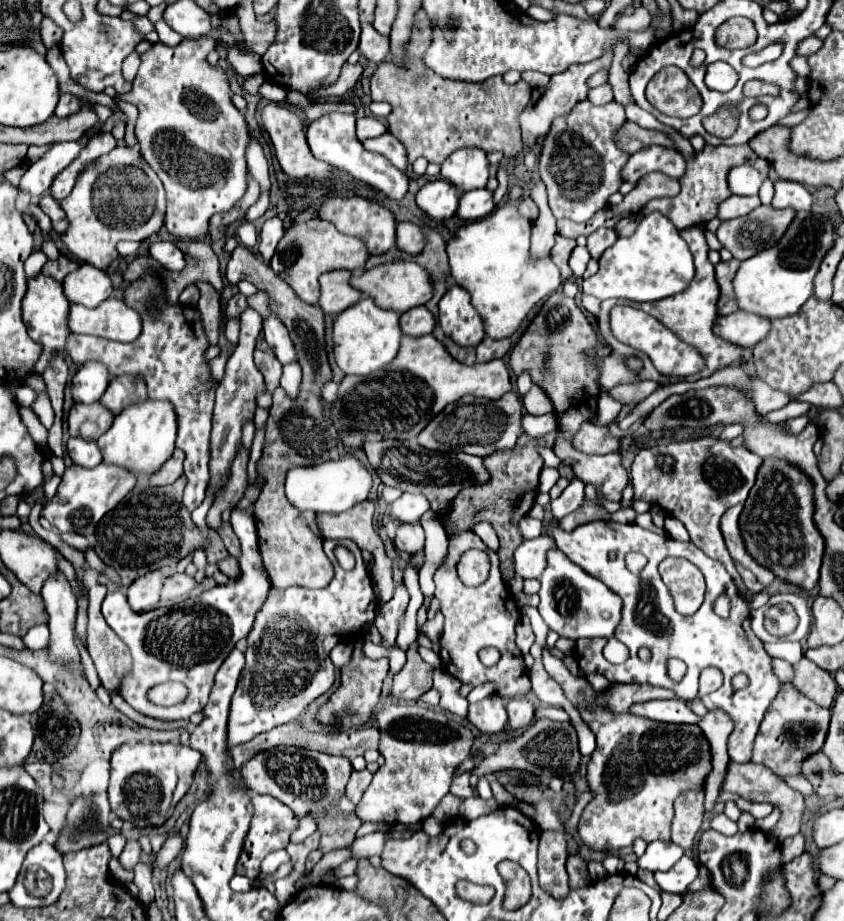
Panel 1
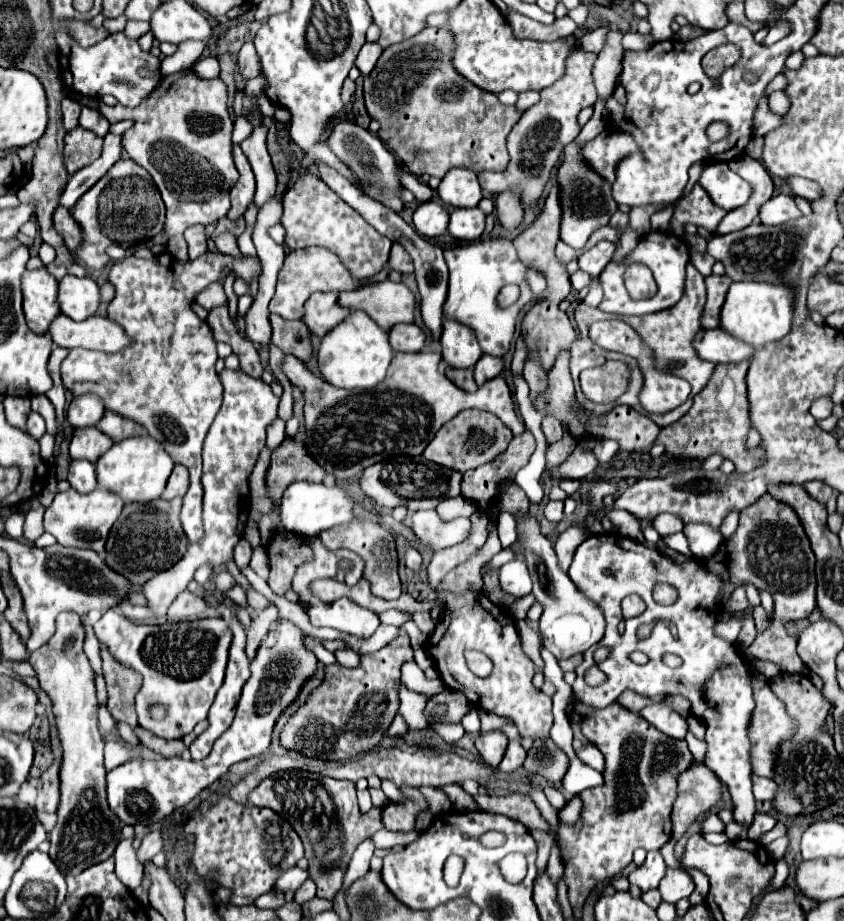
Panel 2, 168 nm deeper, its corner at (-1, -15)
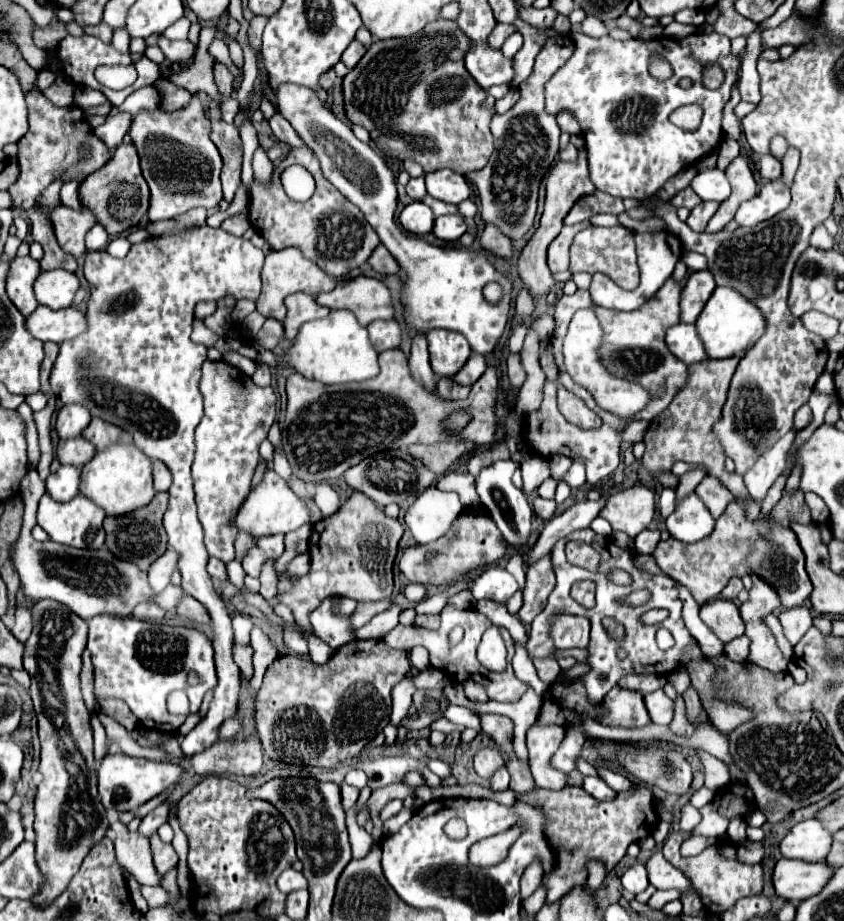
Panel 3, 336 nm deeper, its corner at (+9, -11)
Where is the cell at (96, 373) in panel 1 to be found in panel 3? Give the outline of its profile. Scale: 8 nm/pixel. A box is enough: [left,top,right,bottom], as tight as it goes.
[57,404,91,438]

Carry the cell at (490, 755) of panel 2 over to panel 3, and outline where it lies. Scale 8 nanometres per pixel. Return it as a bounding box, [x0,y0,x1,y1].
[475,746,505,780]

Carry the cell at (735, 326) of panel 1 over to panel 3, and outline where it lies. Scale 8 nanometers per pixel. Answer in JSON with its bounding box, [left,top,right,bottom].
[665,324,709,364]

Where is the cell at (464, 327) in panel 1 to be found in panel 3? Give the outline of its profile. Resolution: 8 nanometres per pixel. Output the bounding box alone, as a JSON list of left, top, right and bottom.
[427,330,471,376]

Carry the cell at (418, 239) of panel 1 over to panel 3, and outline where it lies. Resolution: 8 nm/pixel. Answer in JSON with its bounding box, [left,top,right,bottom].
[369,244,401,274]

